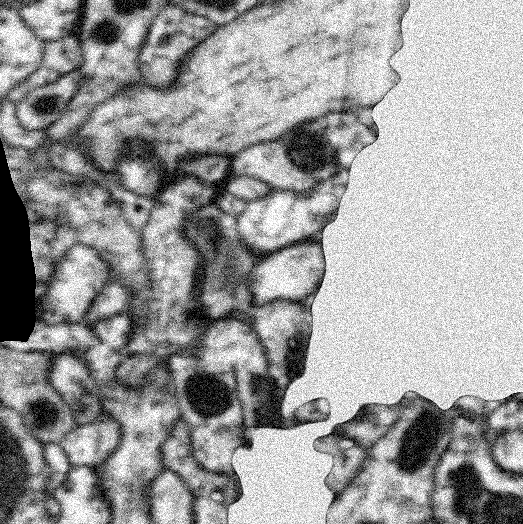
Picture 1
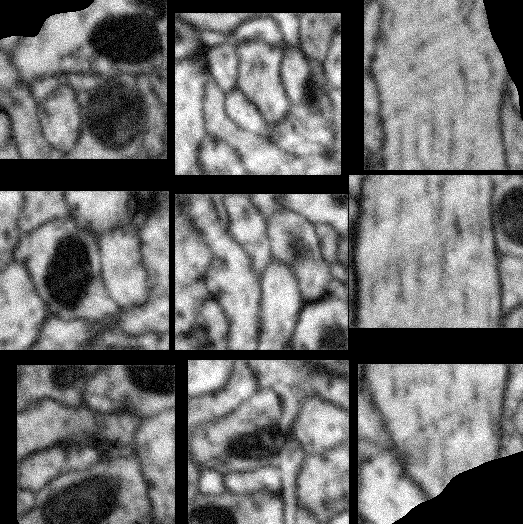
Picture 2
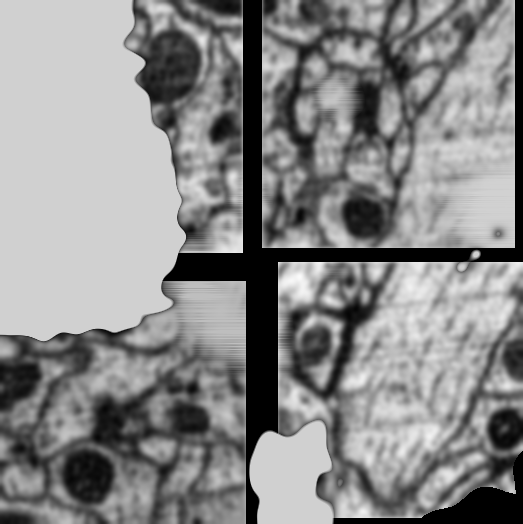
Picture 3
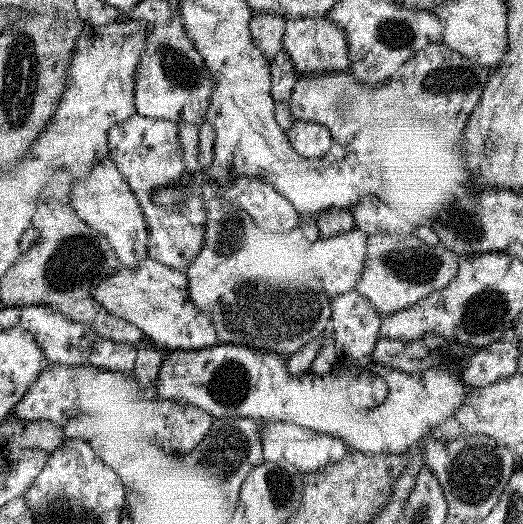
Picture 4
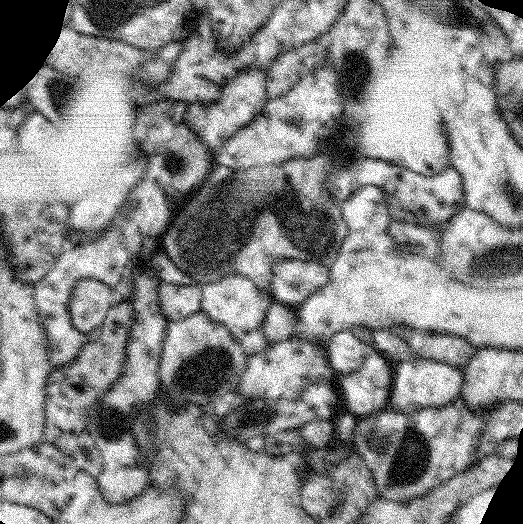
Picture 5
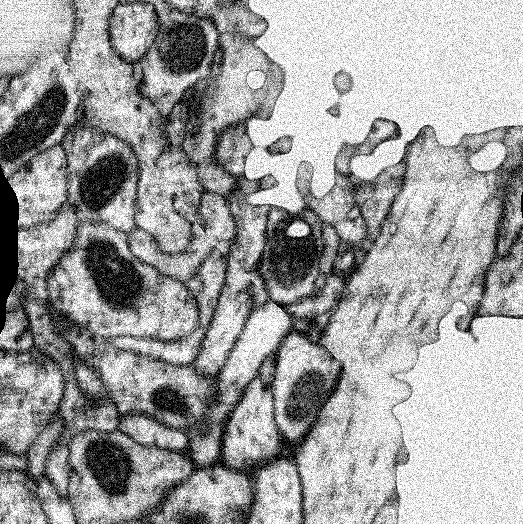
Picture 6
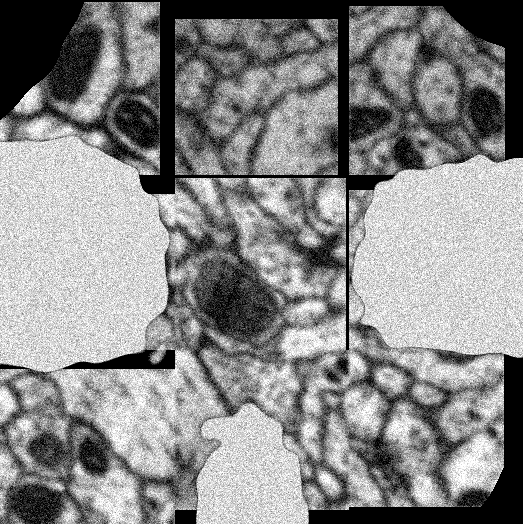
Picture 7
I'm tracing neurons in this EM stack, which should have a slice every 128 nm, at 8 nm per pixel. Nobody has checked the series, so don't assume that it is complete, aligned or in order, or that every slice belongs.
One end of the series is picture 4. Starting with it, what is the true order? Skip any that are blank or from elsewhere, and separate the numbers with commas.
4, 5, 1, 3, 2, 6, 7

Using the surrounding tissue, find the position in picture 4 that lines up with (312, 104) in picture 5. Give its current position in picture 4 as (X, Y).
(112, 289)

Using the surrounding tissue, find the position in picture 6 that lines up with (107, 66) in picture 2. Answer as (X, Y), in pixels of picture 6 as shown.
(194, 7)

